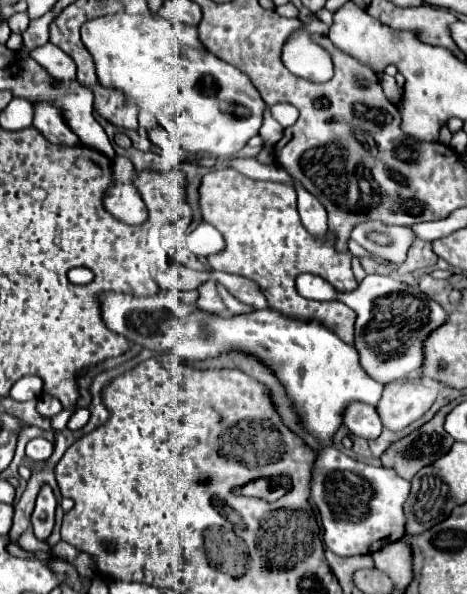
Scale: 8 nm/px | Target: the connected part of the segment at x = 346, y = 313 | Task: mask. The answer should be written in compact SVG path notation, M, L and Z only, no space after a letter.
M225 167L203 177L199 187L199 205L203 219L211 223L227 243L225 253L207 257L215 271L227 271L257 281L271 309L279 309L283 315L293 315L299 319L321 319L325 325L333 327L345 343L353 345L353 309L337 301L309 301L295 289L295 277L301 273L323 275L323 279L339 291L355 289L357 281L351 271L353 255L339 253L335 249L335 235L331 231L329 239L323 243L307 233L297 213L297 193L293 185L255 181L233 167Z

